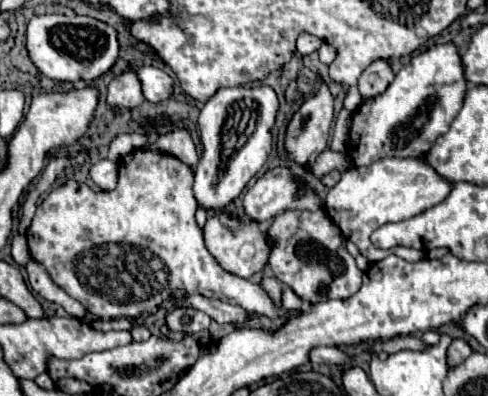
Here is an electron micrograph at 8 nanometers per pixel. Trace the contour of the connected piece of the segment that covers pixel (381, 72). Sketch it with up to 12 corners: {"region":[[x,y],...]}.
{"region":[[384,59],[358,79],[362,103],[388,89],[394,73]]}

